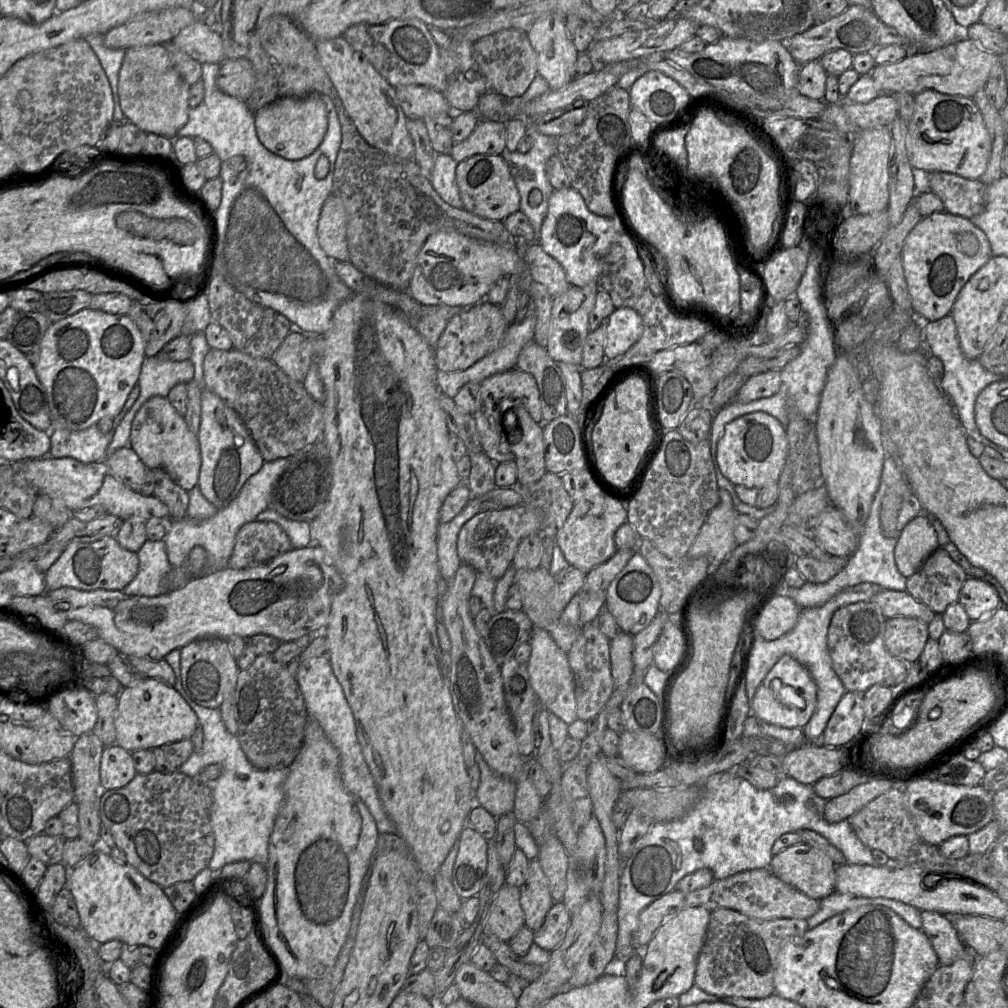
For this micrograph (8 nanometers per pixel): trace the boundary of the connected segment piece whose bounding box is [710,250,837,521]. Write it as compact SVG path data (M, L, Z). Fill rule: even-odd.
M809 251L806 270L795 292L800 300L803 311L809 313L810 324L807 329L807 338L804 343L801 344L801 353L781 369L781 385L779 391L771 397L761 398L749 403L739 402L735 399L720 410L713 412L712 426L710 429L711 459L715 469L718 486L720 489L724 489L730 494L733 506L738 513L747 514L757 521L760 521L766 515L770 514L773 510L773 506L768 508L758 508L756 505L749 506L738 498L734 490L735 485L732 484L720 470L717 460L718 442L724 433L726 424L748 413L766 412L775 417L785 429L789 422L788 408L797 408L804 417L816 416L828 371L837 358L834 335L818 299L818 268L820 260L820 254L817 251Z

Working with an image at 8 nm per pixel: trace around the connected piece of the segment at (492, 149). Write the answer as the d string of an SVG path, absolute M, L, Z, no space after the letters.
M481 119L468 138L453 145L451 157L461 162L474 155L501 155L506 149L506 122Z

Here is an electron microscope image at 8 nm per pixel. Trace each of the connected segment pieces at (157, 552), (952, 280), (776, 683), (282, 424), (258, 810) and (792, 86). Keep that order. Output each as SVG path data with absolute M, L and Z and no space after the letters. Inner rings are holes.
M147 539L137 554L138 573L122 591L135 596L157 596L166 592L166 579L173 567L165 541Z
M946 211L923 217L906 237L901 252L916 317L923 322L932 322L951 314L962 287L992 256L986 235L970 219Z
M789 655L773 666L751 702L751 714L761 722L785 728L802 728L811 719L817 703L817 687L808 670Z
M210 349L203 361L204 388L219 396L242 420L265 462L294 455L317 442L323 432L322 402L314 400L304 384L287 376L271 359L254 358L236 349Z
M174 683L173 687L194 710L203 729L202 749L193 752L178 771L197 778L200 784L205 784L212 792L213 802L209 818L214 833L214 853L208 868L212 872L219 872L226 864L243 860L266 865L269 840L284 798L283 783L289 773L289 767L268 771L255 768L248 761L237 736L226 729L220 708L201 706L186 694L183 686ZM211 764L220 764L223 767L222 775L214 780L208 779L203 771Z
M721 37L697 53L674 49L665 59L693 77L731 93L735 105L747 109L780 109L797 90L799 66L786 48L785 41L761 43Z

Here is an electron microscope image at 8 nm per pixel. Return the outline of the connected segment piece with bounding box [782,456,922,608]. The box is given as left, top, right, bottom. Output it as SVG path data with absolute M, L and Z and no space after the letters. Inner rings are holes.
M886 456L879 487L873 497L867 521L860 534L858 547L847 558L846 565L825 583L805 582L800 588L784 585L783 593L795 601L800 608L811 608L822 606L845 588L865 582L877 584L886 590L905 591L906 578L896 567L894 549L903 528L910 520L921 515L921 509L895 459L892 456Z

